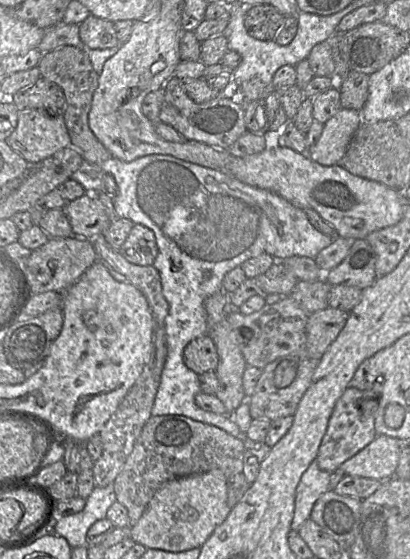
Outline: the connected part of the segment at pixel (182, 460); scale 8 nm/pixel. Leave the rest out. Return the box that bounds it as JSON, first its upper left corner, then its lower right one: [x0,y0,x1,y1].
[113,415,250,528]

